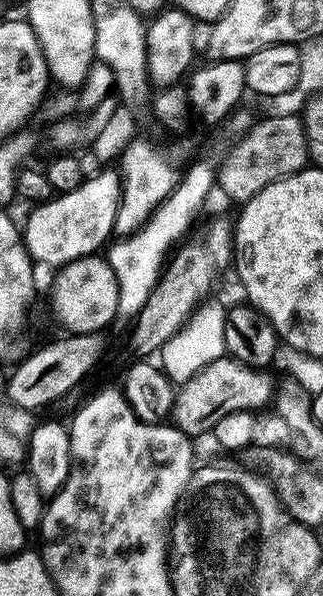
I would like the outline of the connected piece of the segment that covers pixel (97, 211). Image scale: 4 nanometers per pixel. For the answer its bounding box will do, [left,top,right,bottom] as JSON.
[21,171,121,267]

